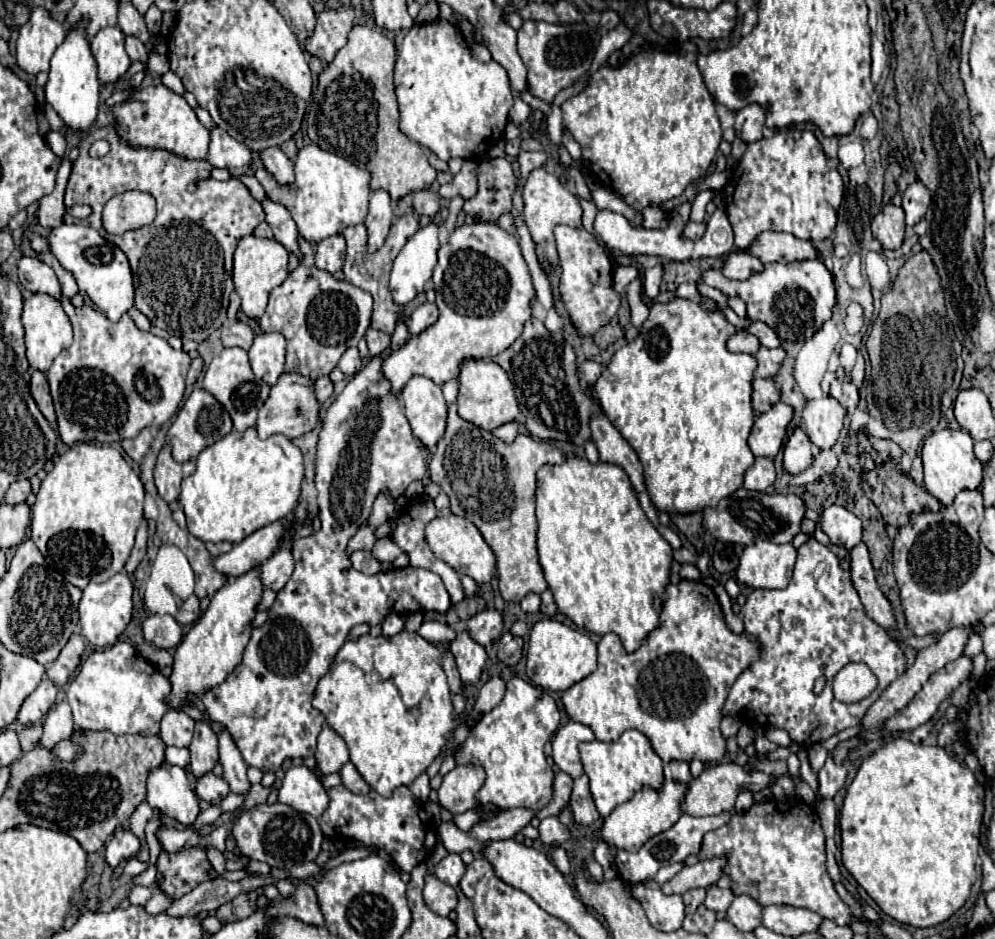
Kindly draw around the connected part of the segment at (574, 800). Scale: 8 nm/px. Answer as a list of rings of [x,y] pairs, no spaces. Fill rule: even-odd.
[[[581,775],[575,785],[573,785],[573,793],[571,793],[571,809],[573,809],[573,817],[577,823],[581,825],[591,825],[593,821],[597,821],[601,815],[593,803],[591,791],[589,791],[589,779],[587,775]]]

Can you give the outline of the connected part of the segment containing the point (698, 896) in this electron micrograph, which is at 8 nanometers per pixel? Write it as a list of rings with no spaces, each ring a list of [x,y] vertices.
[[[689,889],[683,895],[685,901],[685,913],[695,913],[695,909],[705,901],[705,889]]]

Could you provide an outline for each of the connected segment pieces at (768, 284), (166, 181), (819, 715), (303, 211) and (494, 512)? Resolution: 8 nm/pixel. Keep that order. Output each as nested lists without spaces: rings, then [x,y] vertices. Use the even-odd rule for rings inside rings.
[[[821,259],[791,261],[787,265],[767,263],[763,271],[745,281],[731,281],[721,271],[709,269],[703,273],[703,281],[727,297],[743,299],[747,305],[747,315],[773,327],[781,341],[809,341],[831,319],[835,305],[833,275],[827,271]]]
[[[113,127],[91,131],[79,143],[79,159],[73,163],[65,191],[65,207],[71,209],[73,205],[89,205],[95,213],[81,219],[81,223],[95,227],[107,241],[115,243],[127,255],[135,283],[135,307],[149,317],[151,325],[197,343],[215,333],[227,317],[229,293],[233,291],[233,283],[229,279],[233,251],[237,243],[251,235],[265,219],[261,203],[249,195],[239,179],[217,181],[211,177],[211,165],[207,161],[189,161],[161,149],[125,145],[119,141]],[[95,139],[105,139],[111,145],[105,157],[89,157],[89,147]],[[189,183],[195,183],[195,191],[187,189]],[[129,189],[147,191],[157,199],[157,219],[153,225],[137,231],[107,235],[101,231],[101,215],[97,213],[101,213],[103,205],[111,197]],[[159,227],[163,229],[159,235],[159,267],[157,257],[149,261],[149,265],[141,265],[141,257],[153,239],[153,231]]]
[[[815,537],[797,549],[797,563],[789,585],[785,589],[751,591],[739,617],[743,619],[745,631],[757,635],[765,643],[765,649],[733,683],[721,713],[725,717],[747,717],[763,727],[785,729],[799,747],[817,745],[847,727],[859,725],[869,705],[907,669],[899,643],[865,615],[849,571],[845,571],[839,557]],[[793,619],[799,619],[801,625],[793,627]],[[847,663],[865,663],[877,675],[879,685],[871,697],[857,703],[835,701],[831,681]],[[821,675],[827,683],[821,695],[815,695],[813,685]]]
[[[307,145],[299,149],[293,167],[295,167],[295,181],[289,187],[279,185],[273,179],[273,175],[267,173],[265,169],[257,169],[255,177],[263,185],[267,197],[289,209],[305,241],[319,243],[325,237],[343,233],[343,229],[349,225],[357,225],[365,221],[367,201],[371,193],[369,189],[371,173],[367,169],[359,169],[357,165],[333,153],[327,153],[317,145]]]
[[[455,403],[449,405],[447,429],[431,457],[429,475],[449,495],[451,511],[475,523],[497,555],[499,591],[505,601],[519,603],[527,593],[541,595],[547,589],[535,545],[535,473],[541,465],[561,463],[563,459],[563,453],[553,443],[531,435],[519,433],[513,443],[503,443],[493,433],[461,419]],[[499,505],[513,505],[513,509],[499,519]]]

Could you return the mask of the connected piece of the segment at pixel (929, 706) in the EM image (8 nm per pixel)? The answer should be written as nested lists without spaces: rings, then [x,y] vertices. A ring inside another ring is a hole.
[[[961,655],[961,659],[955,659],[953,663],[947,663],[941,671],[933,673],[927,681],[927,685],[909,701],[909,707],[901,709],[893,719],[887,721],[887,731],[911,731],[923,723],[927,723],[943,699],[951,695],[953,689],[957,689],[963,681],[969,679],[973,669],[973,659],[967,655]]]

